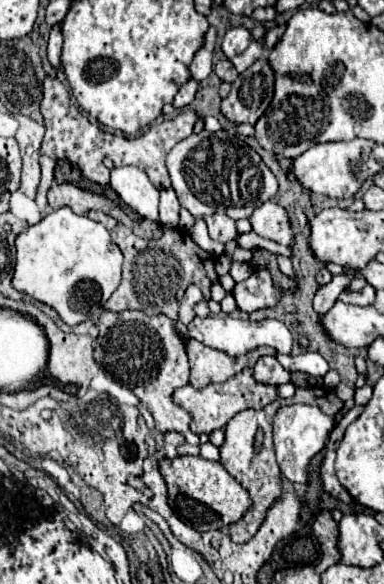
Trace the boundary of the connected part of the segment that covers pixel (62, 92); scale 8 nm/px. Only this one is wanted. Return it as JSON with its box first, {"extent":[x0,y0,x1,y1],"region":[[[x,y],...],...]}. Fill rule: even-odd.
{"extent":[40,75,200,189],"region":[[[46,75],[44,77],[44,97],[40,103],[40,115],[44,117],[44,125],[46,125],[46,135],[42,139],[40,145],[40,153],[50,157],[50,159],[68,159],[72,165],[76,165],[82,175],[100,186],[107,186],[110,182],[110,170],[104,165],[104,157],[110,157],[112,163],[116,167],[138,167],[142,169],[148,179],[152,181],[152,185],[156,189],[168,189],[170,187],[170,175],[166,169],[166,155],[168,151],[182,139],[186,139],[192,129],[194,123],[200,119],[200,115],[192,109],[186,109],[182,113],[178,113],[174,119],[162,121],[158,125],[152,125],[146,133],[142,133],[136,139],[126,139],[124,135],[112,135],[102,131],[100,127],[92,125],[80,111],[78,107],[72,105],[70,101],[70,93],[66,91],[66,87],[58,81],[58,77]]]}

